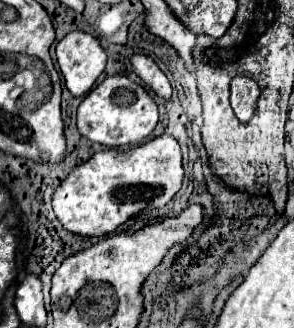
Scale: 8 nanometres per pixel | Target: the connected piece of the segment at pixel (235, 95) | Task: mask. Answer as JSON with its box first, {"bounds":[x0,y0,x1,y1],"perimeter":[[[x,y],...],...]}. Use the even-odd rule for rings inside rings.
{"bounds":[230,78,258,122],"perimeter":[[[236,78],[230,84],[230,102],[240,122],[248,122],[256,108],[258,98],[258,84],[250,78]]]}

